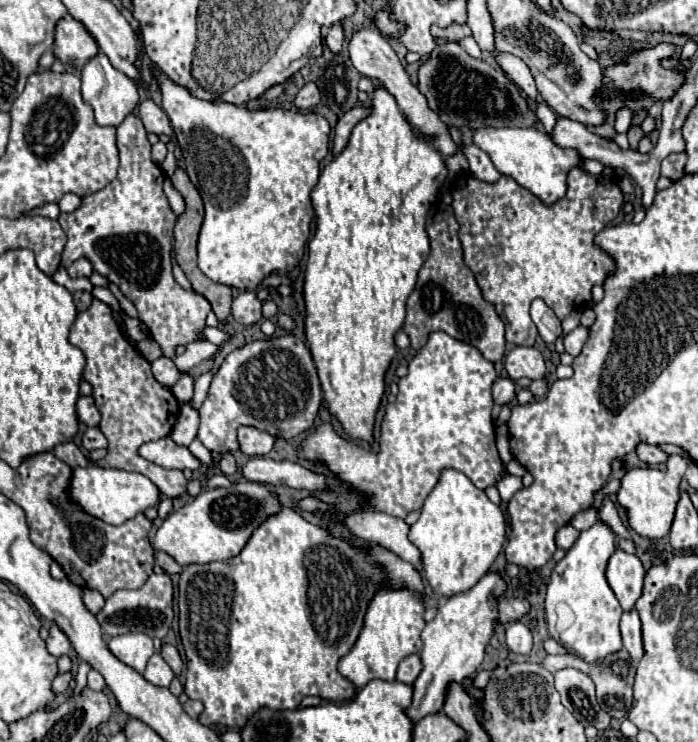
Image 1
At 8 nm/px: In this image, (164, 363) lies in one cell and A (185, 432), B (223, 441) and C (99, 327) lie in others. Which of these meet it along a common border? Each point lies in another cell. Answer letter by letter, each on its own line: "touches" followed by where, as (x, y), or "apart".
A: apart
B: apart
C: touches (157, 379)

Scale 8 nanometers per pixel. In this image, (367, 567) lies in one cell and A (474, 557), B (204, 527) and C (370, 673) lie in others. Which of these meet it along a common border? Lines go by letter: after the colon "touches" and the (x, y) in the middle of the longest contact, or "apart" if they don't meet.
A: touches (423, 578)
B: touches (243, 546)
C: touches (363, 626)

